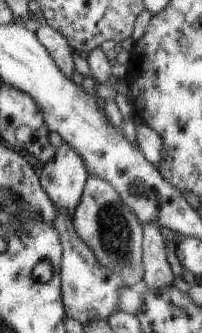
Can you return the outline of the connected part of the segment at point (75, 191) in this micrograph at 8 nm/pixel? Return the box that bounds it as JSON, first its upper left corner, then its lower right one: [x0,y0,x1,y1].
[39,142,89,214]

